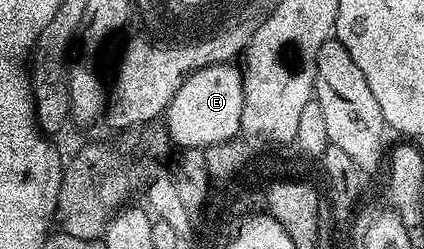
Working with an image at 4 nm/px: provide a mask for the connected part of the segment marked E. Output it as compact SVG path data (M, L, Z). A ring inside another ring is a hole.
M232 63L216 64L200 68L198 72L192 72L179 86L177 93L171 98L169 105L165 107L163 120L170 141L174 140L181 150L200 150L199 148L212 149L216 144L227 143L241 132L241 119L243 118L243 90L245 82L240 67Z

